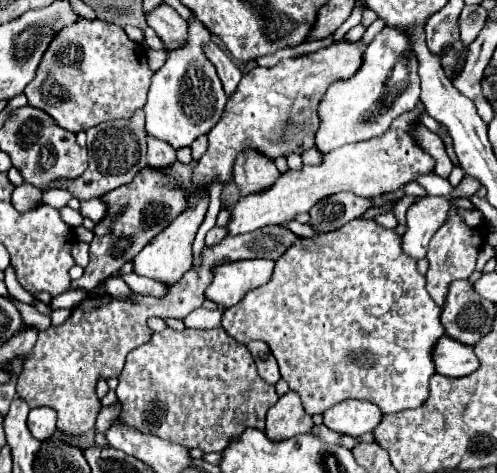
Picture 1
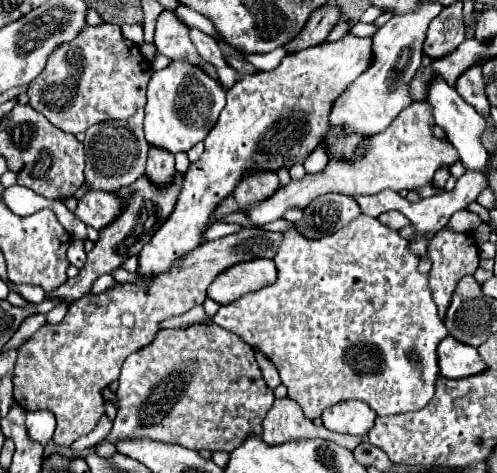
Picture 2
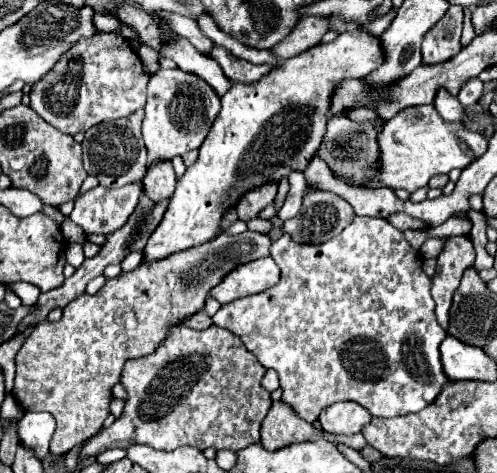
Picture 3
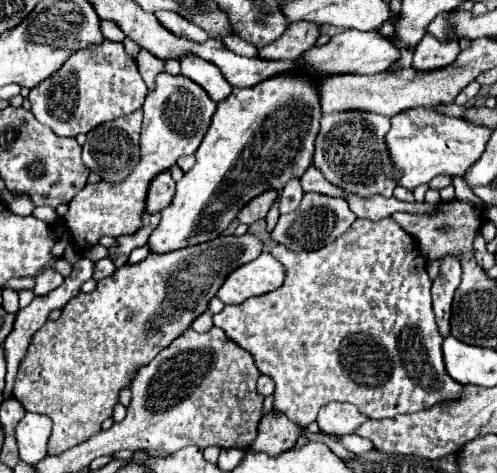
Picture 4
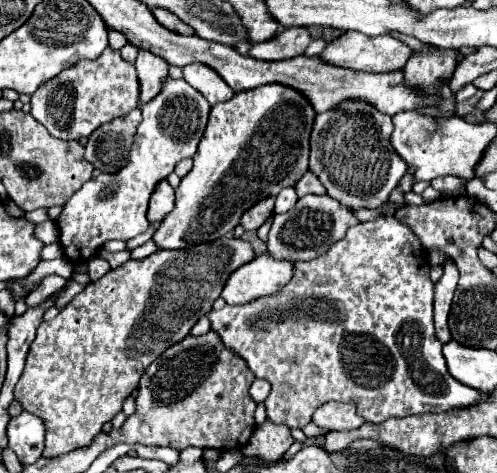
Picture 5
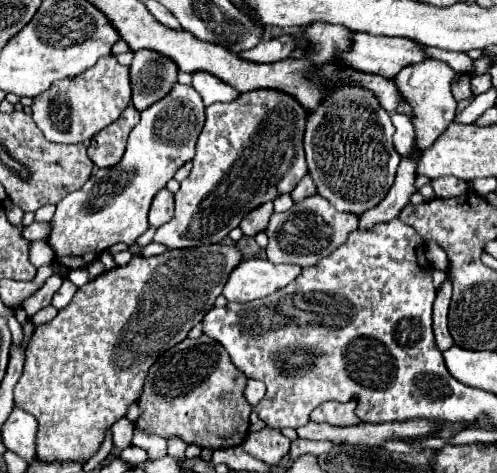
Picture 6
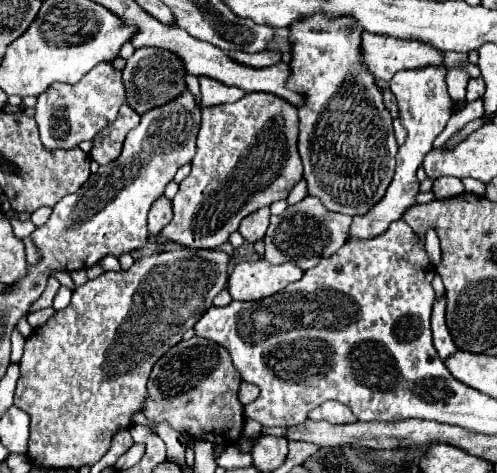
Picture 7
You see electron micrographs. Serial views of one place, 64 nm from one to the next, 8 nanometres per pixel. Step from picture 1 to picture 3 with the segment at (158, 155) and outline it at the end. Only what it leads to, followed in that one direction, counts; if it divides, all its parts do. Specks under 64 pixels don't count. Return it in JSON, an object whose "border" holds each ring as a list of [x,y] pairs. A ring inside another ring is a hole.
{"border":[[[168,160],[164,164],[156,164],[156,168],[150,168],[148,174],[144,176],[144,192],[154,204],[168,200],[174,194],[174,188],[176,188],[176,176],[172,162]]]}

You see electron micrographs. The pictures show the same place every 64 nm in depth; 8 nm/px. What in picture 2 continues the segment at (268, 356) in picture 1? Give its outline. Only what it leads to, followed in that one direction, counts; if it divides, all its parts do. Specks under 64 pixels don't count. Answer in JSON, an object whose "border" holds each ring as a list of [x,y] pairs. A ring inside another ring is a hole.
{"border":[[[256,352],[256,360],[258,360],[260,368],[262,368],[262,376],[264,376],[264,380],[266,380],[266,386],[268,386],[270,390],[274,390],[276,386],[280,386],[280,376],[278,376],[274,364],[268,364],[268,360],[264,360],[264,358],[260,356],[260,352]]]}

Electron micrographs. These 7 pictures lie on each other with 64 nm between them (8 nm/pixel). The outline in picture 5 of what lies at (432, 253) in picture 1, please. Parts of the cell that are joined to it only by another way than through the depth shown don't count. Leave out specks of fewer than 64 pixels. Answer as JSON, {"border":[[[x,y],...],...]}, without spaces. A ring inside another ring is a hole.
{"border":[[[454,262],[444,264],[444,276],[434,288],[434,326],[436,326],[436,338],[446,344],[452,340],[450,330],[448,330],[448,312],[450,312],[450,302],[454,296],[458,284],[458,270]]]}

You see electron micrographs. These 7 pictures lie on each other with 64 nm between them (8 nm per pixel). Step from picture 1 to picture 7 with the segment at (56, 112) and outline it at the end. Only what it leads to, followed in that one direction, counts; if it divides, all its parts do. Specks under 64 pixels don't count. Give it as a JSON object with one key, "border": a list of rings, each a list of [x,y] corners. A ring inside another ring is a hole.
{"border":[[[98,64],[78,84],[52,84],[44,94],[38,96],[36,124],[40,128],[40,142],[46,150],[70,150],[84,140],[92,140],[104,126],[116,116],[124,104],[122,72],[114,70],[112,64]]]}

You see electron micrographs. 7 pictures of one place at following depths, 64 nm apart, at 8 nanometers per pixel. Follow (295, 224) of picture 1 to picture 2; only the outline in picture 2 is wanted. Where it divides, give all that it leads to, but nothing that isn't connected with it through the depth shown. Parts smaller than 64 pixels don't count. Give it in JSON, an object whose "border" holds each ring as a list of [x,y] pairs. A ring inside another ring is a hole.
{"border":[[[283,218],[271,223],[264,224],[257,228],[272,232],[286,232],[286,230],[296,230],[295,224],[293,222],[288,222]]]}

